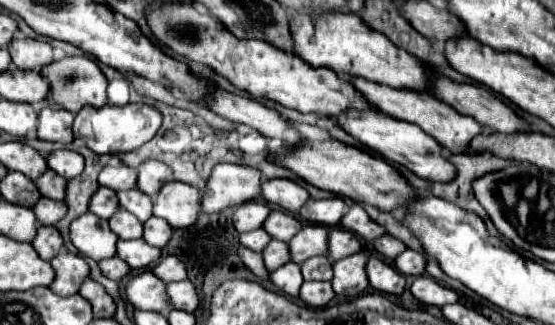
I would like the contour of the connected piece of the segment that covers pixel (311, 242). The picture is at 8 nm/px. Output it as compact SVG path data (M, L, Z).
M304 225L304 229L294 239L290 239L288 245L290 245L290 255L292 255L294 263L304 263L306 259L310 259L314 255L326 255L330 259L330 255L328 255L328 227L324 227L324 225Z

